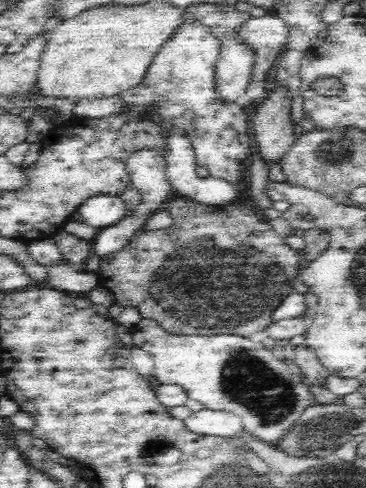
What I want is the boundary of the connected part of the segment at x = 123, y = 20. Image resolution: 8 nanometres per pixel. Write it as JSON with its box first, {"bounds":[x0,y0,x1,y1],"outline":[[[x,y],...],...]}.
{"bounds":[34,2,185,103],"outline":[[[148,2],[144,5],[107,5],[92,8],[75,18],[64,19],[48,38],[48,46],[41,55],[34,94],[50,98],[66,98],[74,103],[88,98],[110,98],[138,86],[160,48],[176,34],[185,21],[185,10],[172,4]]]}

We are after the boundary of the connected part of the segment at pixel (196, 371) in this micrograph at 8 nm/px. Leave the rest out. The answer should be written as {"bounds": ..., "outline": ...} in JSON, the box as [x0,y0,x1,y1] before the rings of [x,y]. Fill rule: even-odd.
{"bounds":[130,318,313,448],"outline":[[[144,318],[130,329],[133,346],[150,353],[154,363],[154,378],[161,385],[175,384],[181,386],[192,400],[198,400],[210,410],[227,410],[242,421],[243,430],[255,439],[267,442],[278,448],[278,442],[290,430],[290,426],[300,418],[300,414],[313,404],[309,386],[304,383],[303,375],[295,375],[284,361],[274,357],[272,350],[260,340],[250,337],[218,334],[218,336],[198,334],[170,334],[155,320]]]}

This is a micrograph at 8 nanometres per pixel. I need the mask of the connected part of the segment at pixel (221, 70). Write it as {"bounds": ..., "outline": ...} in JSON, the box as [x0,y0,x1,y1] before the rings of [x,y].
{"bounds":[215,40,254,103],"outline":[[[236,40],[222,44],[215,68],[215,89],[224,103],[245,101],[254,60],[254,51],[248,45]]]}

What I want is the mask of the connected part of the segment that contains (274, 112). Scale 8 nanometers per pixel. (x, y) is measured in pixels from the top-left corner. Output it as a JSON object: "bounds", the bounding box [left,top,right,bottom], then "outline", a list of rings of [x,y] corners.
{"bounds":[252,85,295,165],"outline":[[[276,85],[256,108],[252,118],[252,130],[259,146],[258,154],[268,165],[279,162],[291,149],[295,139],[291,118],[292,97],[286,85]]]}

